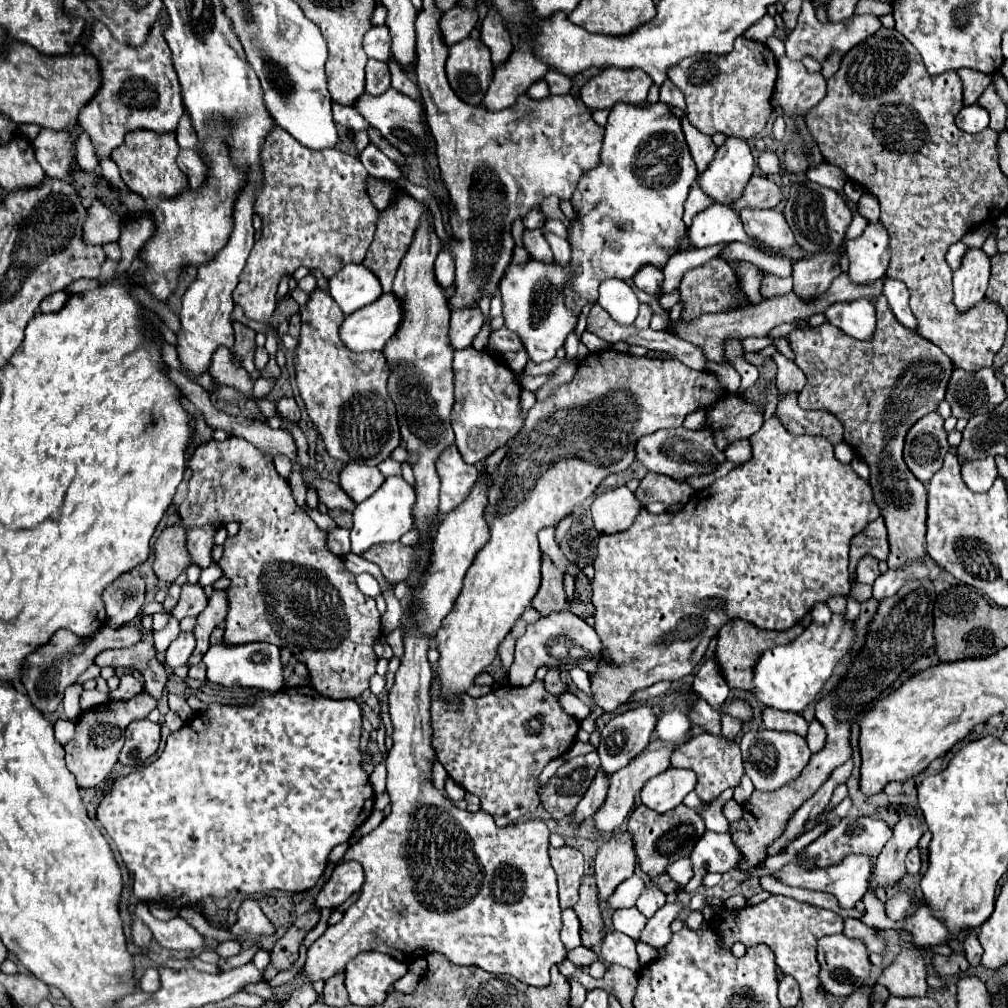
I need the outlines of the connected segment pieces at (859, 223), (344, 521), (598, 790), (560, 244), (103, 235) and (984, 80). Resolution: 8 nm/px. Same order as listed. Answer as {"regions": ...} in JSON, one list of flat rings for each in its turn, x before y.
{"regions":[[[856,209,854,211,854,219,852,219,852,223,850,223,848,231,846,231,846,239,856,239,866,229,866,225,868,225,868,219]],[[330,509,328,515,336,521,338,527,346,527,346,529,352,527,352,515,350,515,350,513,346,513,346,511,338,511,338,509]],[[598,771,598,775,592,779,586,795,582,797,582,801,578,803,578,807,572,815,574,821,582,823,584,819,590,819,596,813,596,809,604,803,606,791,608,791,608,775,604,771]],[[546,233,546,241,550,243,552,251,554,251,554,257,556,257,556,263,562,263,562,267,568,267,570,263,570,243,566,239,560,239,558,235,552,235,552,233]],[[102,199,94,201,88,209,86,225,84,225,84,239,92,245,106,245,118,241,122,231,122,217,106,207]],[[958,69,958,75,964,83,964,105,972,105,978,101,982,91,992,83,992,77,982,71,970,71,970,69]]]}

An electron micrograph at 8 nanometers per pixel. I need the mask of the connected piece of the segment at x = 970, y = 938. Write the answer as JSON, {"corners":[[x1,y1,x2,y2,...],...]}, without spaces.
{"corners":[[974,929,968,931,968,935,966,935,962,947,964,947,966,957,970,959,970,965,976,967,976,965,980,963,980,957,982,957,982,947,980,947,980,943,978,943,978,935,976,935]]}

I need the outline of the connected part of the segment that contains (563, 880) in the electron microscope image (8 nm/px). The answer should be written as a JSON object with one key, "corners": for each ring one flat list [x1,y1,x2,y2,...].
{"corners":[[558,847,550,849,550,863,558,875,558,887,560,887,561,909,573,908,578,903,578,887,580,879,584,875,584,857,574,847]]}

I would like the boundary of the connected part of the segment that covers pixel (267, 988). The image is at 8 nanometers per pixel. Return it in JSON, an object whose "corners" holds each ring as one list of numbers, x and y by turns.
{"corners":[[266,981,262,983,248,983,248,987,244,989,246,993,258,993,262,999,266,1001,272,1001,274,999,274,991,272,991,272,985,268,985]]}

